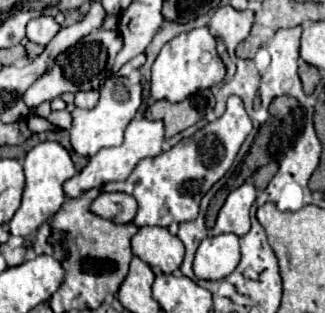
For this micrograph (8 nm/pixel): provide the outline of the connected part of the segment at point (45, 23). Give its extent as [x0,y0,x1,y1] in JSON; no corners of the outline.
[26,16,62,46]

